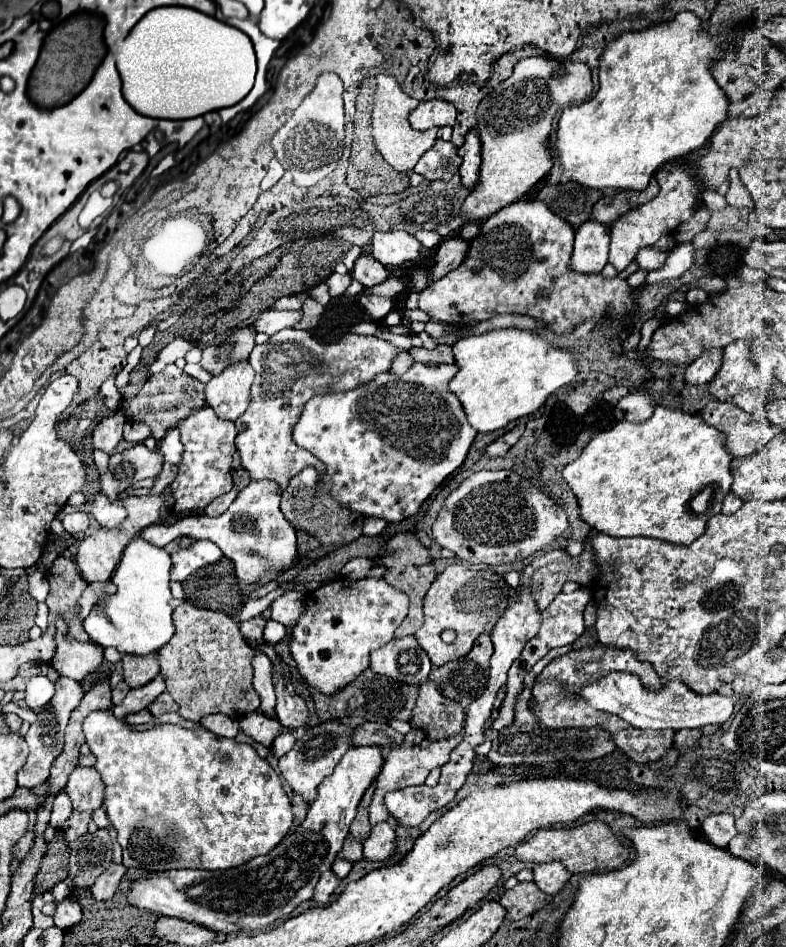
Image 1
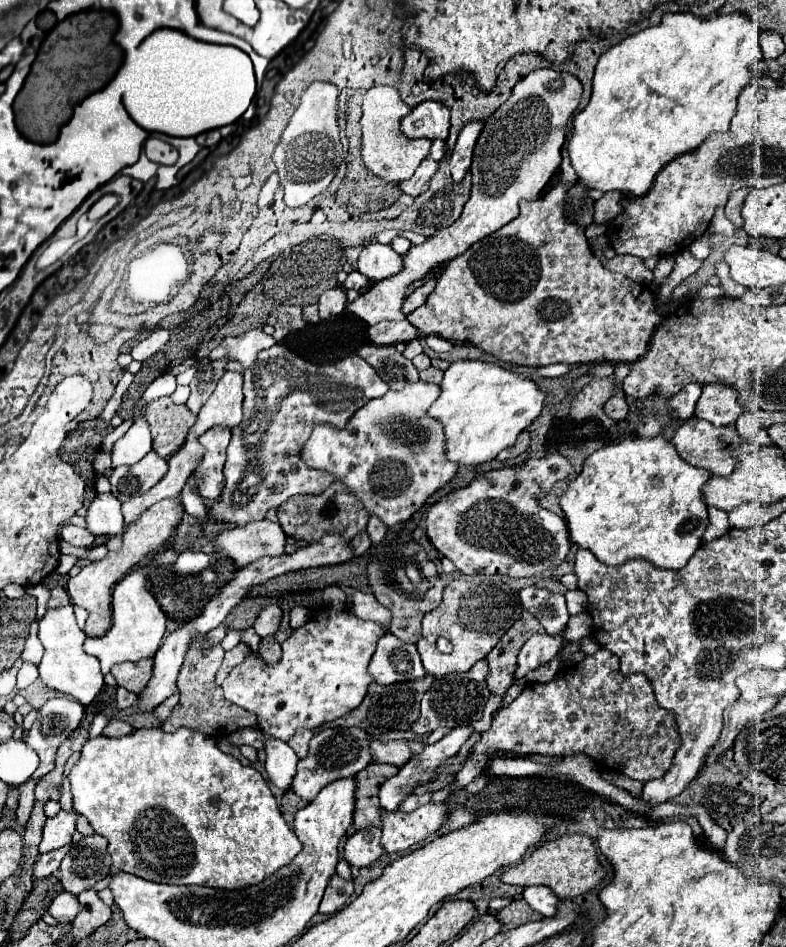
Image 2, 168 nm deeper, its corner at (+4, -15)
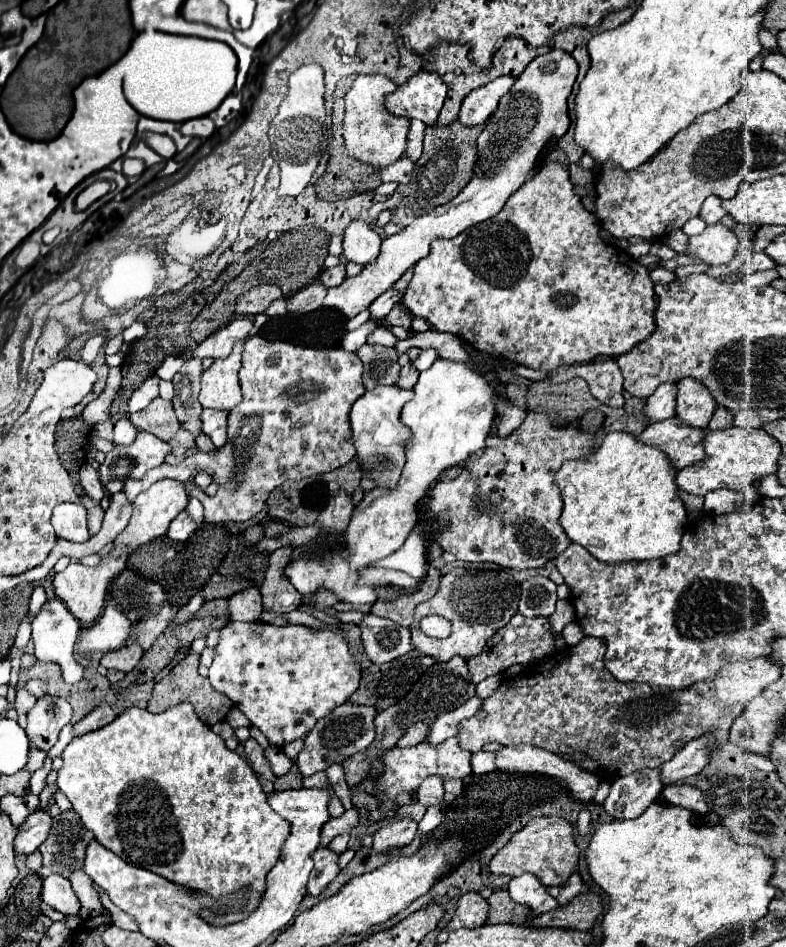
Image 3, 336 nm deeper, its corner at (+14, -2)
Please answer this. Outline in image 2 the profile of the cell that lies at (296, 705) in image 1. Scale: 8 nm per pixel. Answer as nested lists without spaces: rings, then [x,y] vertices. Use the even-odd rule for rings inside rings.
[[[302,730],[302,732],[296,732],[296,734],[288,740],[288,744],[292,746],[292,750],[296,752],[298,758],[306,758],[306,754],[308,754],[308,744],[310,744],[312,736],[314,736],[314,732]]]

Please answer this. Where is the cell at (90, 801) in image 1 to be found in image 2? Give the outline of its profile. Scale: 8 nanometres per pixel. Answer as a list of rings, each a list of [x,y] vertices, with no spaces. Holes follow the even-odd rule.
[[[58,812],[54,818],[48,818],[42,832],[40,854],[62,848],[72,842],[72,834],[76,832],[76,812]]]

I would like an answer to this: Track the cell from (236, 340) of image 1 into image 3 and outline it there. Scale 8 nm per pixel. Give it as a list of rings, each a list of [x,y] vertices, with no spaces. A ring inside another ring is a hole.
[[[190,357],[184,361],[182,369],[174,375],[174,409],[180,425],[188,429],[194,437],[202,433],[200,427],[200,413],[202,405],[198,403],[198,391],[200,391],[200,375],[202,375],[202,361],[196,357]]]

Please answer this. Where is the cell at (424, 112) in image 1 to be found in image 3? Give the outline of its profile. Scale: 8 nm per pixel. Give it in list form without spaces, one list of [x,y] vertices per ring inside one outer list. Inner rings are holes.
[[[420,71],[386,97],[386,109],[398,117],[420,119],[426,125],[434,125],[444,99],[444,81],[436,73]]]

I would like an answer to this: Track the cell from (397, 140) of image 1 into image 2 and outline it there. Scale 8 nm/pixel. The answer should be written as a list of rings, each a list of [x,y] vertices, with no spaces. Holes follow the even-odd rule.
[[[374,86],[364,94],[364,106],[362,106],[362,160],[364,166],[376,174],[378,178],[386,182],[402,182],[410,178],[420,162],[428,156],[430,150],[430,140],[426,138],[416,138],[410,140],[400,132],[400,120],[410,112],[410,106],[406,106],[398,94],[396,88],[392,86]]]

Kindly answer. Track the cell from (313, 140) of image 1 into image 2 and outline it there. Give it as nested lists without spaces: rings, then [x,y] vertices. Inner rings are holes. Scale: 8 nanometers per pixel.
[[[312,82],[302,94],[302,102],[290,118],[272,158],[278,166],[280,184],[284,186],[284,204],[290,208],[308,204],[314,196],[324,192],[342,164],[340,128],[336,122],[336,98],[340,90],[330,82]]]

